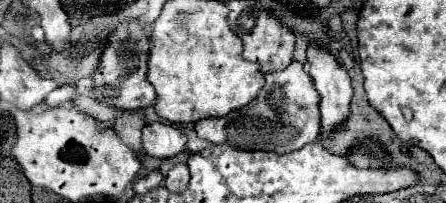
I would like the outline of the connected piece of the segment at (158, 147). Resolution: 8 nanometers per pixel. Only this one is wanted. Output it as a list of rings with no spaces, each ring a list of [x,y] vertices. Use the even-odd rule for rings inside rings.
[[[156,121],[142,129],[142,145],[150,157],[168,159],[186,147],[186,135],[168,123]]]

